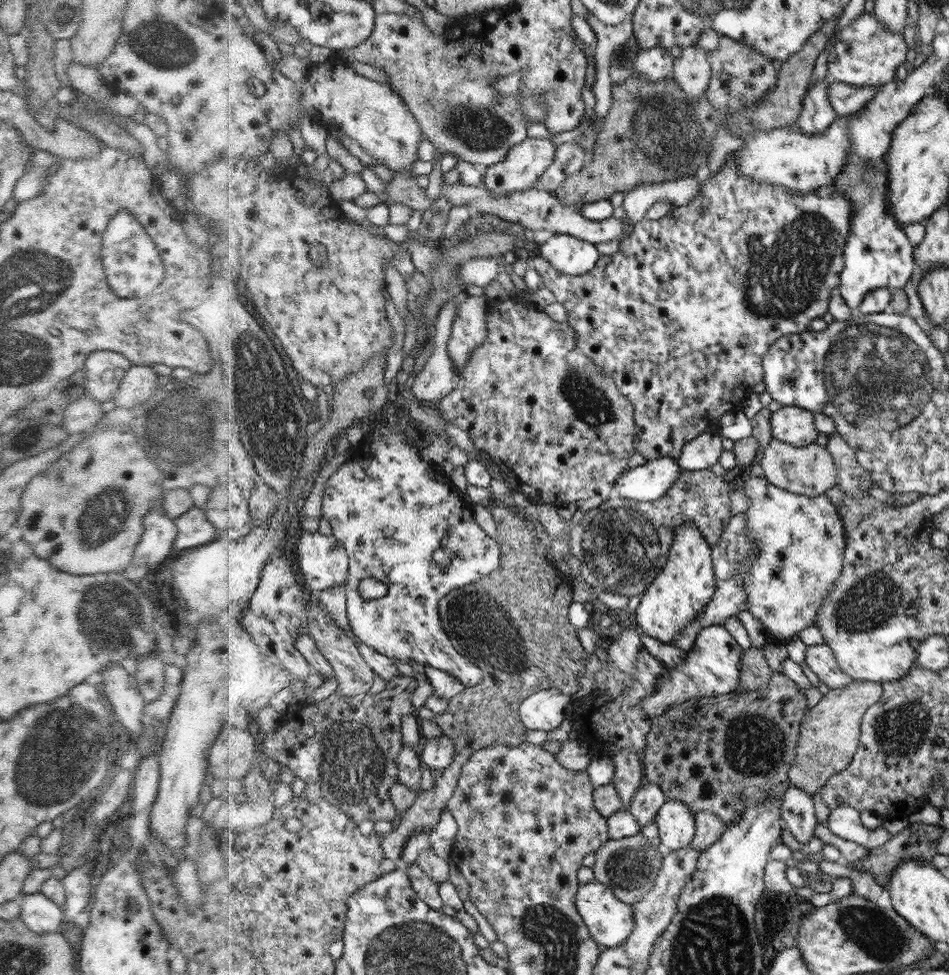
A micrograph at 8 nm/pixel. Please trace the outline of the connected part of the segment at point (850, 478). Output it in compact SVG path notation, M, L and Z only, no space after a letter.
M838 433L829 436L826 450L830 452L837 471L837 486L848 496L864 498L868 489L875 485L870 472L860 467L847 442Z

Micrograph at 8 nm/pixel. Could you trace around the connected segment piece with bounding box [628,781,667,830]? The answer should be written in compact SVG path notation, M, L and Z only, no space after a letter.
M644 781L631 796L628 809L637 818L642 830L643 826L655 820L656 813L666 801L660 786Z

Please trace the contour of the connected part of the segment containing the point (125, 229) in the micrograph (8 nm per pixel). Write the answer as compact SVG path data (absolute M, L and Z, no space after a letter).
M120 210L111 218L103 234L100 254L106 280L116 296L143 298L152 293L164 278L163 260L152 237L128 210Z

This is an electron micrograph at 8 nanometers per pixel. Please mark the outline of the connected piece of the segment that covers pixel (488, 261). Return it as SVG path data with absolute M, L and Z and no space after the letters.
M472 257L472 260L467 260L461 264L457 280L460 280L465 286L474 284L474 286L485 287L496 279L501 268L498 266L498 258Z

